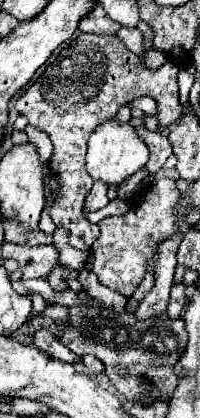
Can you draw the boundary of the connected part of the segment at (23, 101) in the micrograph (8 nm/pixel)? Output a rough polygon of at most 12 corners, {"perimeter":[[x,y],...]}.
{"perimeter":[[80,34],[16,100],[52,140],[50,216],[88,252],[86,142],[120,106],[182,112],[166,62],[148,70],[118,36]]}

